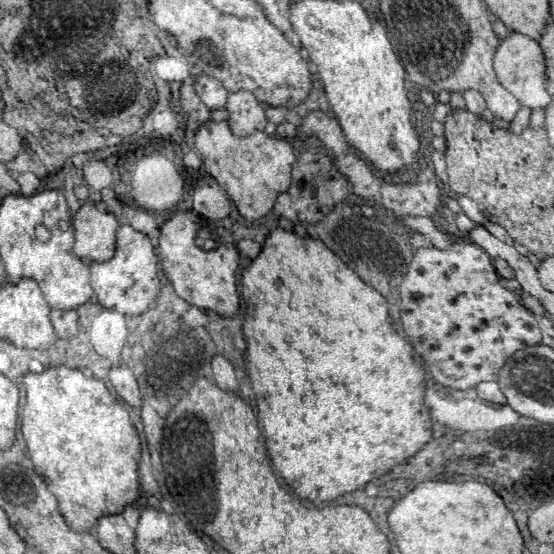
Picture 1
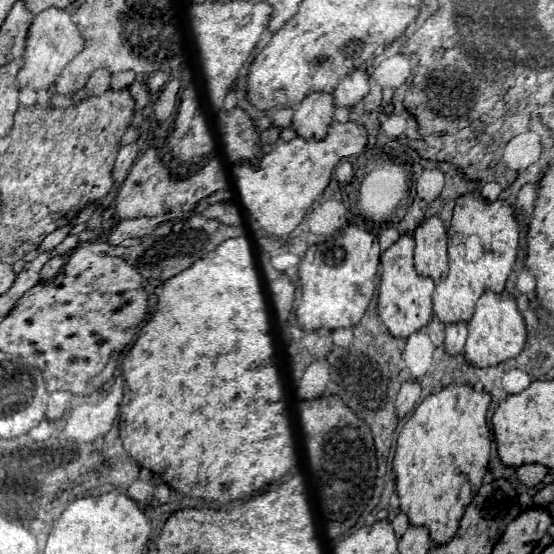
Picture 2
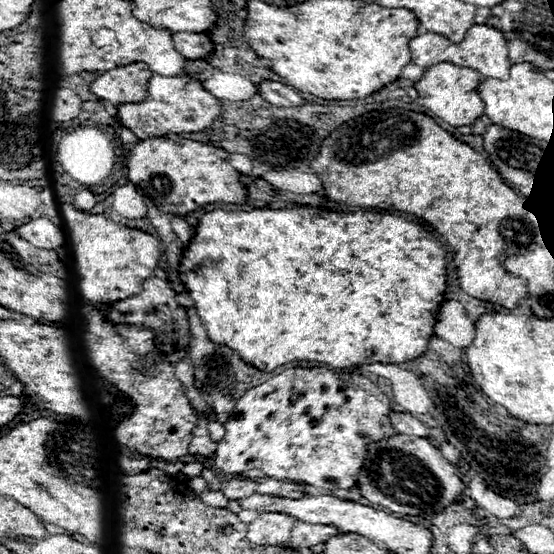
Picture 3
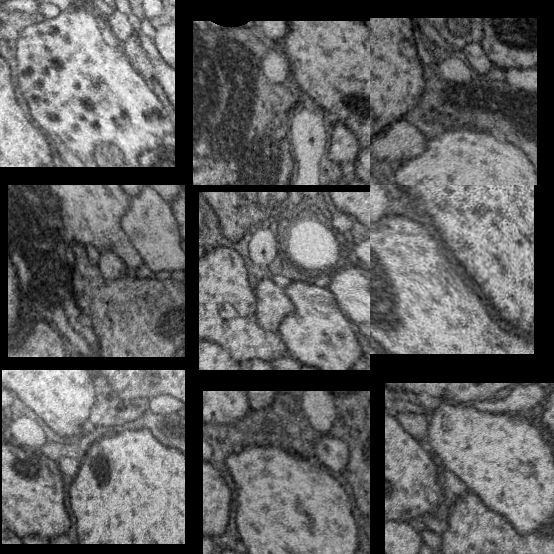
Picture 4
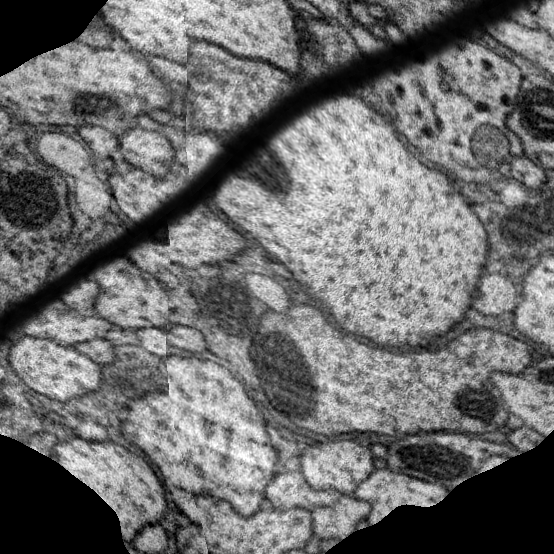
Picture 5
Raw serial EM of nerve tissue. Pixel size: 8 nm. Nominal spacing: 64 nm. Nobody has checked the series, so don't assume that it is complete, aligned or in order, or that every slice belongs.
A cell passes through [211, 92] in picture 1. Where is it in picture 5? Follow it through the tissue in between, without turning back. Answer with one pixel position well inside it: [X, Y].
[102, 143]

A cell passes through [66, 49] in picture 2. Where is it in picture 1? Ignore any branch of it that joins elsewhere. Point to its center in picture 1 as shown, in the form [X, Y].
[518, 63]

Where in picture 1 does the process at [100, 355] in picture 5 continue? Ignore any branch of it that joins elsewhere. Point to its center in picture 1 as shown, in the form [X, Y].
[65, 322]

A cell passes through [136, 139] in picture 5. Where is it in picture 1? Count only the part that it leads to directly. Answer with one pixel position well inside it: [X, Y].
[247, 118]

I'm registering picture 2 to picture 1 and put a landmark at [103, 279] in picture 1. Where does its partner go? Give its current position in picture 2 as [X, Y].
[423, 300]

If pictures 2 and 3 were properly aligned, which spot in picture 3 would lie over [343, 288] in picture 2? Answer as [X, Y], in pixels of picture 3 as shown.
[192, 170]

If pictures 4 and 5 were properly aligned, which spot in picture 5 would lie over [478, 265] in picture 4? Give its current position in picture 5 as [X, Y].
[363, 328]

